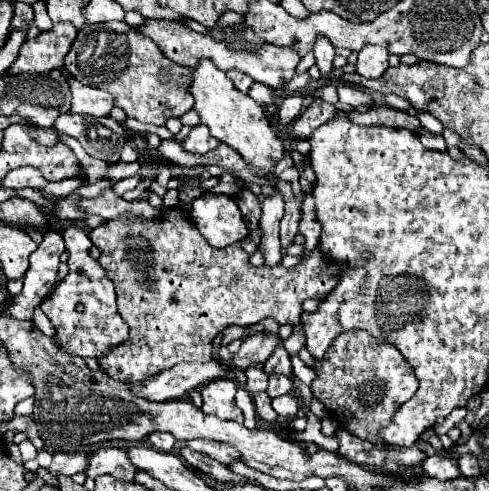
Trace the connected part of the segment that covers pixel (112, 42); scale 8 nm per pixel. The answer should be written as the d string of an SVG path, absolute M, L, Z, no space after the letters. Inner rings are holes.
M124 21L84 25L72 43L70 53L66 55L64 69L84 85L110 91L116 99L116 105L122 107L128 117L142 123L164 125L166 119L180 117L194 105L194 99L190 99L190 91L187 91L189 68L166 59L152 39L146 39L146 35ZM166 68L172 74L181 74L176 76L177 83L159 81L159 71Z

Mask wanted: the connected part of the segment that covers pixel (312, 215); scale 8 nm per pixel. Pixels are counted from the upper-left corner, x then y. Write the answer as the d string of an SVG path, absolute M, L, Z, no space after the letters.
M306 195L304 199L304 207L302 207L302 219L300 219L300 233L306 237L306 253L302 255L302 261L308 257L308 253L314 249L314 245L318 245L320 239L320 231L322 225L316 219L316 211L314 211L314 197Z

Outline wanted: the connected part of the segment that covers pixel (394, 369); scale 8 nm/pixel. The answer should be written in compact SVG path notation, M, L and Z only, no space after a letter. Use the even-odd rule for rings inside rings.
M346 331L334 339L330 351L326 351L326 359L312 361L312 369L316 371L312 393L326 405L326 411L338 419L336 439L340 443L340 453L346 455L346 459L386 467L392 473L400 467L412 467L426 459L416 445L400 449L386 445L378 437L378 429L390 423L394 411L418 389L412 367L392 343L378 341L368 331ZM344 413L350 413L352 419L342 419Z

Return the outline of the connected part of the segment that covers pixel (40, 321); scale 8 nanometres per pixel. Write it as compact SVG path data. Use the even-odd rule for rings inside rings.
M36 309L36 313L34 313L34 325L36 325L46 337L54 337L54 325L46 319L46 315L44 315L40 309Z

